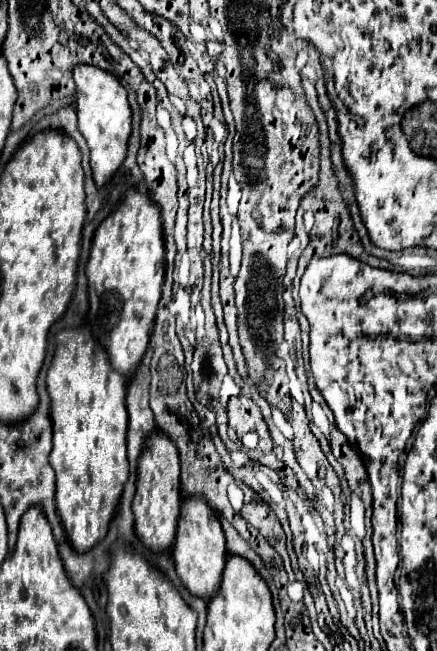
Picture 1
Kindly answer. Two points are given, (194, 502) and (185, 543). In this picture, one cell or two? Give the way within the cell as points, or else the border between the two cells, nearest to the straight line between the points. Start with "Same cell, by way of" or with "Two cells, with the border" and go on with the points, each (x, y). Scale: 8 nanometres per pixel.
Same cell, by way of (189, 542)

